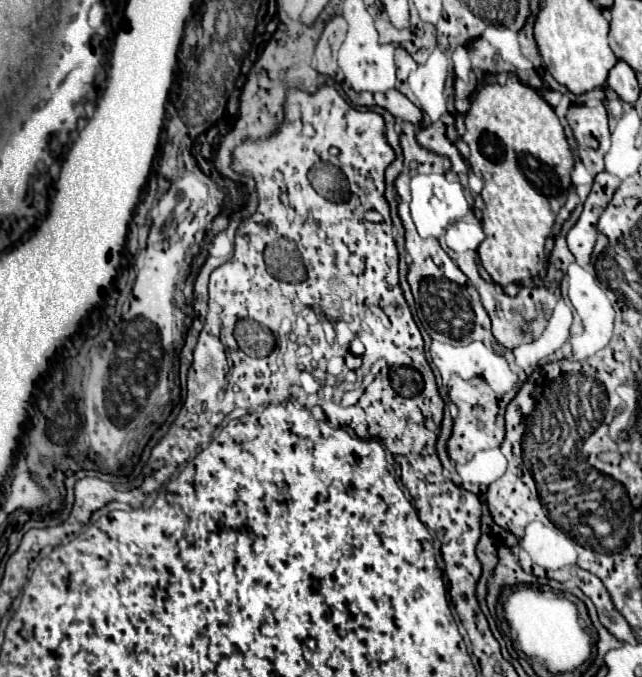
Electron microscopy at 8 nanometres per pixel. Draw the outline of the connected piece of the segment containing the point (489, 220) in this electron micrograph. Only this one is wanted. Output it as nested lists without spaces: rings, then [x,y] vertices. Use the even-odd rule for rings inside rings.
[[[513,74],[509,76],[509,80],[505,84],[485,84],[481,86],[473,96],[471,96],[471,108],[469,112],[465,114],[465,134],[461,136],[465,140],[465,144],[469,146],[469,164],[473,168],[473,172],[483,178],[483,192],[481,192],[481,198],[485,202],[485,208],[483,208],[483,218],[481,218],[481,224],[483,224],[483,230],[485,230],[485,240],[481,242],[481,246],[477,248],[477,254],[479,254],[479,260],[481,260],[481,266],[493,276],[493,280],[501,286],[507,286],[509,282],[515,282],[515,280],[521,280],[521,282],[529,282],[531,278],[537,276],[537,272],[543,268],[545,264],[545,238],[551,234],[551,228],[555,224],[555,216],[559,212],[559,208],[565,204],[565,198],[567,198],[567,188],[571,186],[571,170],[573,170],[573,154],[571,150],[567,150],[567,138],[565,138],[565,132],[563,132],[563,126],[553,110],[553,106],[549,106],[545,102],[545,98],[531,86],[527,84],[521,84],[521,80]]]

